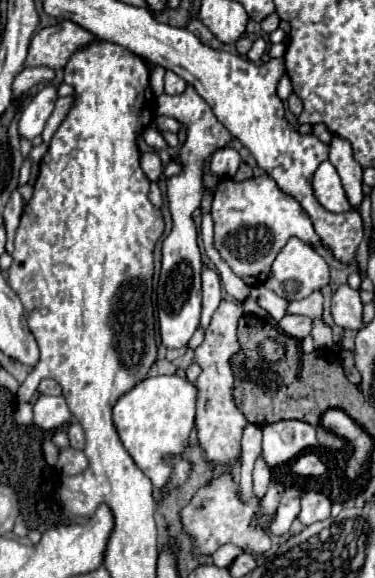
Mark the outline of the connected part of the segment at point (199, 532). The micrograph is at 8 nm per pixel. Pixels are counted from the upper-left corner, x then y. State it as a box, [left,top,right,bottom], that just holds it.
[182,474,272,554]

